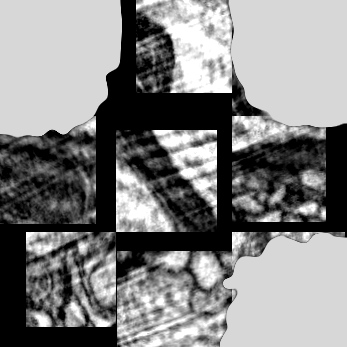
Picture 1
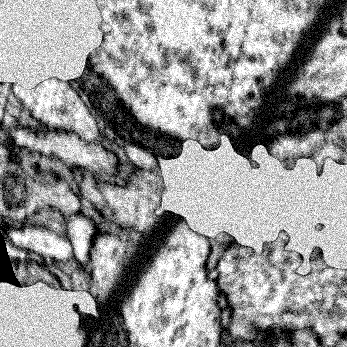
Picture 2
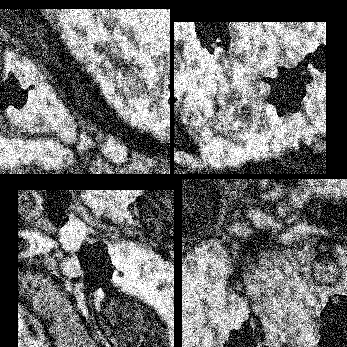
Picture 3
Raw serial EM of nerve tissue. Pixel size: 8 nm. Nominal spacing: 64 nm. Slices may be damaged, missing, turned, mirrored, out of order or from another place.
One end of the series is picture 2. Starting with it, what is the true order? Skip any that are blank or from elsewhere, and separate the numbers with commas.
2, 3, 1

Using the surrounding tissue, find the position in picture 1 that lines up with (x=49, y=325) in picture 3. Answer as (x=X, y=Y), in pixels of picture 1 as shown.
(x=236, y=101)

